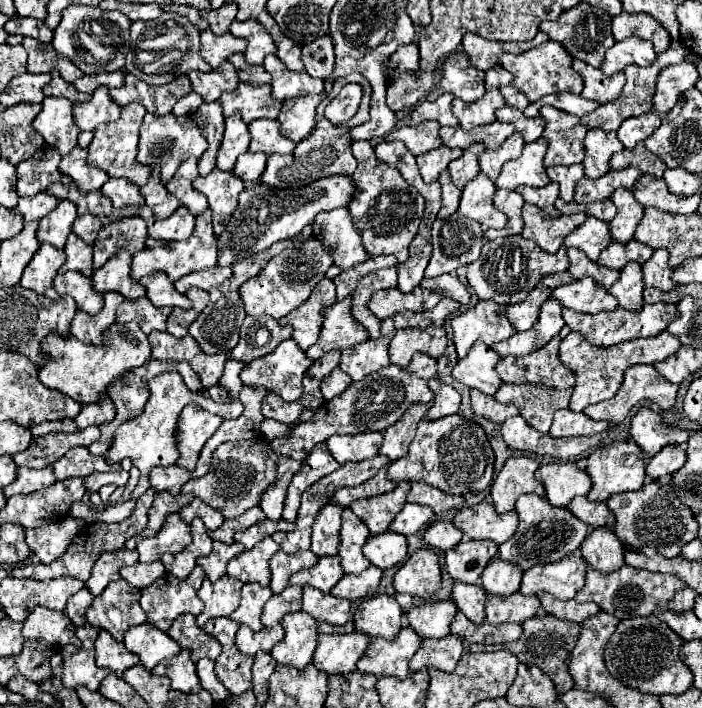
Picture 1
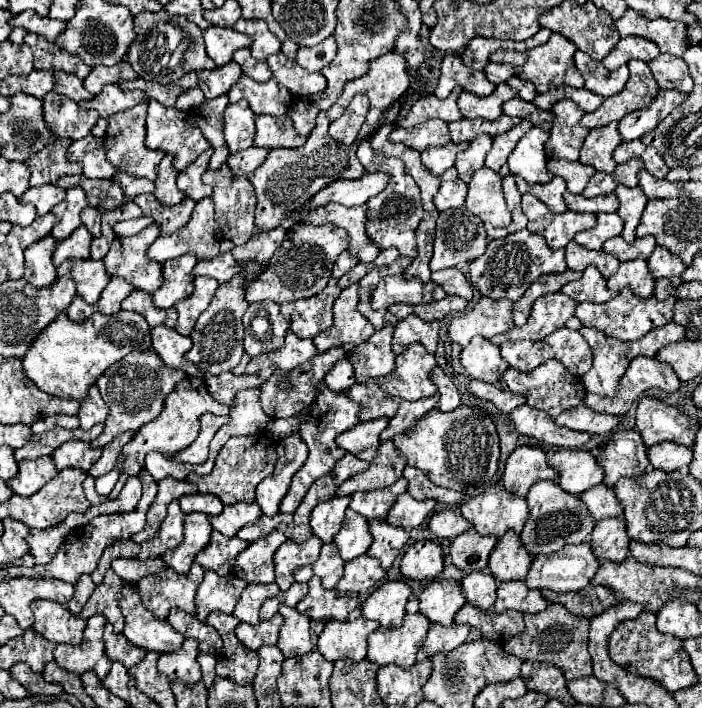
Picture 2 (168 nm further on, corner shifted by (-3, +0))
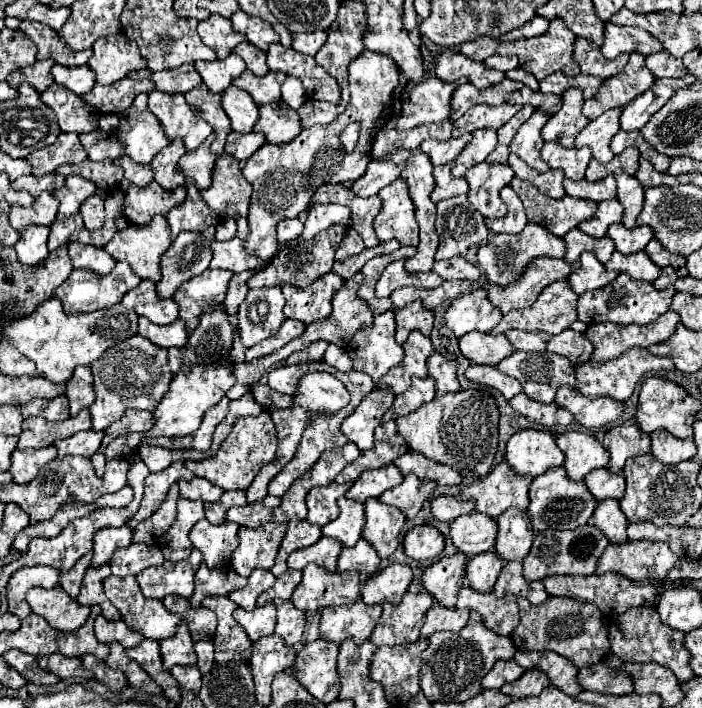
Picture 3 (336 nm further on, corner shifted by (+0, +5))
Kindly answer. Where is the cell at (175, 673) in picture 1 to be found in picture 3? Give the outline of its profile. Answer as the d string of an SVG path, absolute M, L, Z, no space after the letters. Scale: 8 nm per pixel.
M186 621L178 623L176 633L172 637L160 641L160 653L164 659L166 671L170 671L172 665L196 665L194 641L190 637Z

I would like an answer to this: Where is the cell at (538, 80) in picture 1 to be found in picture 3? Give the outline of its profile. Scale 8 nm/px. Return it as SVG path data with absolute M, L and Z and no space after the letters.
M552 19L550 27L548 27L548 31L544 35L538 35L538 37L532 37L532 39L520 39L520 41L502 43L498 47L498 53L500 55L516 55L520 59L520 67L524 71L530 71L532 75L536 75L538 81L542 81L546 75L556 73L556 71L562 71L562 73L574 77L574 75L580 73L580 67L572 57L574 41L576 41L576 35L566 27L564 21L562 19Z

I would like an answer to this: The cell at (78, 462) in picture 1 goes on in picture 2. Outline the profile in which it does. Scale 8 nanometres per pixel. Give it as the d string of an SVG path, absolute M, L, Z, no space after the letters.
M73 440L73 442L65 442L53 454L53 462L59 472L65 468L81 468L83 472L89 472L99 456L101 456L101 450L93 450L89 444Z

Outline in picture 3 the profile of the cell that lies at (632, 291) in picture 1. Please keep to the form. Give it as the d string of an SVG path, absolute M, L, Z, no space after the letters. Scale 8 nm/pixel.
M614 251L612 253L612 257L610 257L610 261L606 261L604 263L604 267L608 269L608 271L624 271L624 273L628 273L632 279L638 279L638 281L656 281L658 277L660 277L660 267L658 265L654 265L652 261L650 261L650 257L644 253L644 251L640 251L640 253L632 253L632 255L624 255L624 253L618 253L618 251Z

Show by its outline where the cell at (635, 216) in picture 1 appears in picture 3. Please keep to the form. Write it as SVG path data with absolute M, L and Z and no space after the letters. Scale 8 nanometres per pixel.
M622 169L614 171L614 179L618 183L618 201L624 207L622 223L624 227L632 229L636 225L636 217L644 207L644 187L636 177L626 175L626 171Z

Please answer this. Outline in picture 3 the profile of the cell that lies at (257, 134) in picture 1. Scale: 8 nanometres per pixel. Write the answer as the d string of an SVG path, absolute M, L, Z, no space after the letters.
M276 101L260 107L260 119L256 121L254 131L264 133L266 141L280 145L296 139L302 131L302 125L294 109L290 109L284 101Z

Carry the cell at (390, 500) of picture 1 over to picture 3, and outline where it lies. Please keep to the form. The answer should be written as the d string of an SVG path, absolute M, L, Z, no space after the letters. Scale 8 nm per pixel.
M390 463L386 467L380 467L380 469L370 469L370 471L364 471L354 481L354 485L346 491L346 497L362 503L368 497L380 497L386 489L392 489L398 483L402 483L402 479L404 477L394 463Z

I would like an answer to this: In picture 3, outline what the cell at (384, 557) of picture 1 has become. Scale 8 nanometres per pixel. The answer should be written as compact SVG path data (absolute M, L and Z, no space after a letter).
M366 499L366 523L362 537L378 551L382 559L388 559L398 547L398 535L406 521L404 513L392 505L384 505L378 499Z

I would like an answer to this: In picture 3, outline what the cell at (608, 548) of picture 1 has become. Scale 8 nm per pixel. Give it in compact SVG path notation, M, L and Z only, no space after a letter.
M606 499L598 503L594 511L594 525L604 531L604 535L610 539L610 543L626 543L626 527L628 519L622 515L622 509L618 507L616 499Z

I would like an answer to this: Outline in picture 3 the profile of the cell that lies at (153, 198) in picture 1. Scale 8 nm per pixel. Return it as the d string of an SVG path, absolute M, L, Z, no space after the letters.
M174 139L174 141L170 141L170 145L166 149L162 149L154 157L154 163L150 163L150 167L154 171L154 179L160 187L172 191L174 187L180 187L186 183L178 169L178 159L184 153L186 153L186 147L182 145L182 139Z

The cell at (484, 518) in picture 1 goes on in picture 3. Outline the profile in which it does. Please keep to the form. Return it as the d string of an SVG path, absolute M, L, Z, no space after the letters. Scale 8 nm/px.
M502 461L488 475L476 479L472 485L462 489L462 497L476 499L476 511L496 519L502 511L510 507L528 507L530 481L530 475L518 475L510 469L506 461Z

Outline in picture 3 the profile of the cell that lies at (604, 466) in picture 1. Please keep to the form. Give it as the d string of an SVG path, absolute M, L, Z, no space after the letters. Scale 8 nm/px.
M628 419L622 425L612 427L604 435L604 447L610 453L608 469L614 473L622 473L626 459L650 451L650 435L640 431L636 419Z

